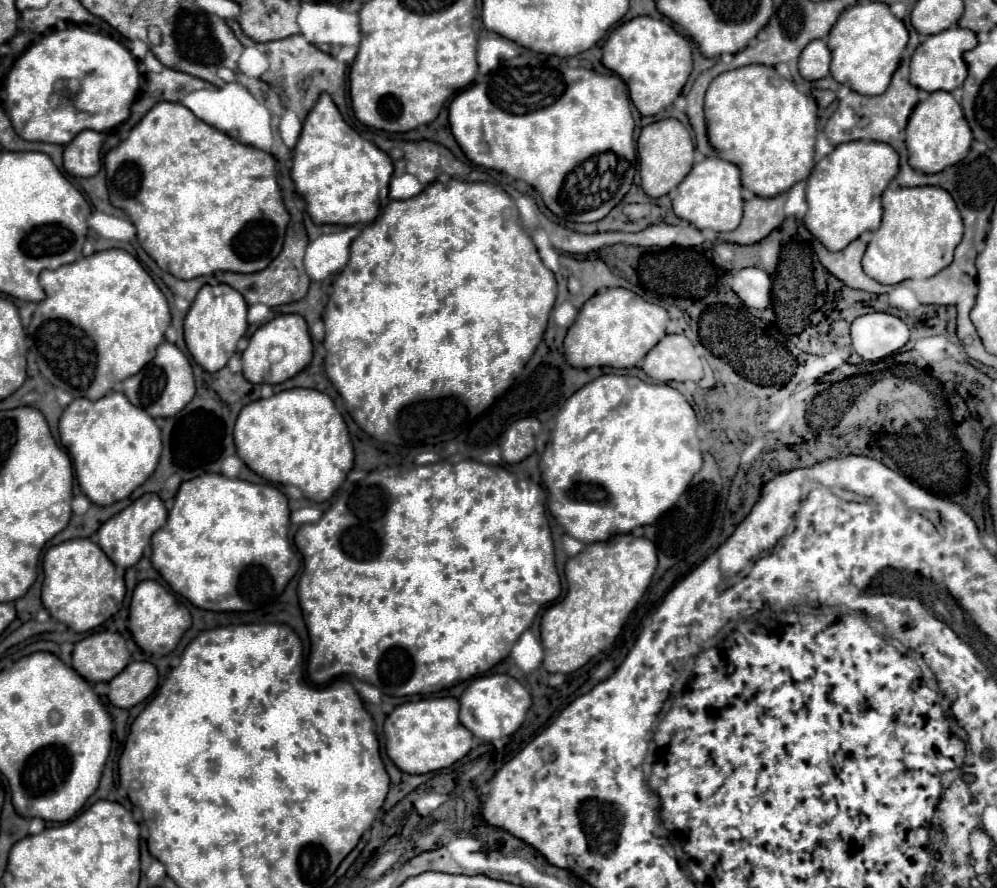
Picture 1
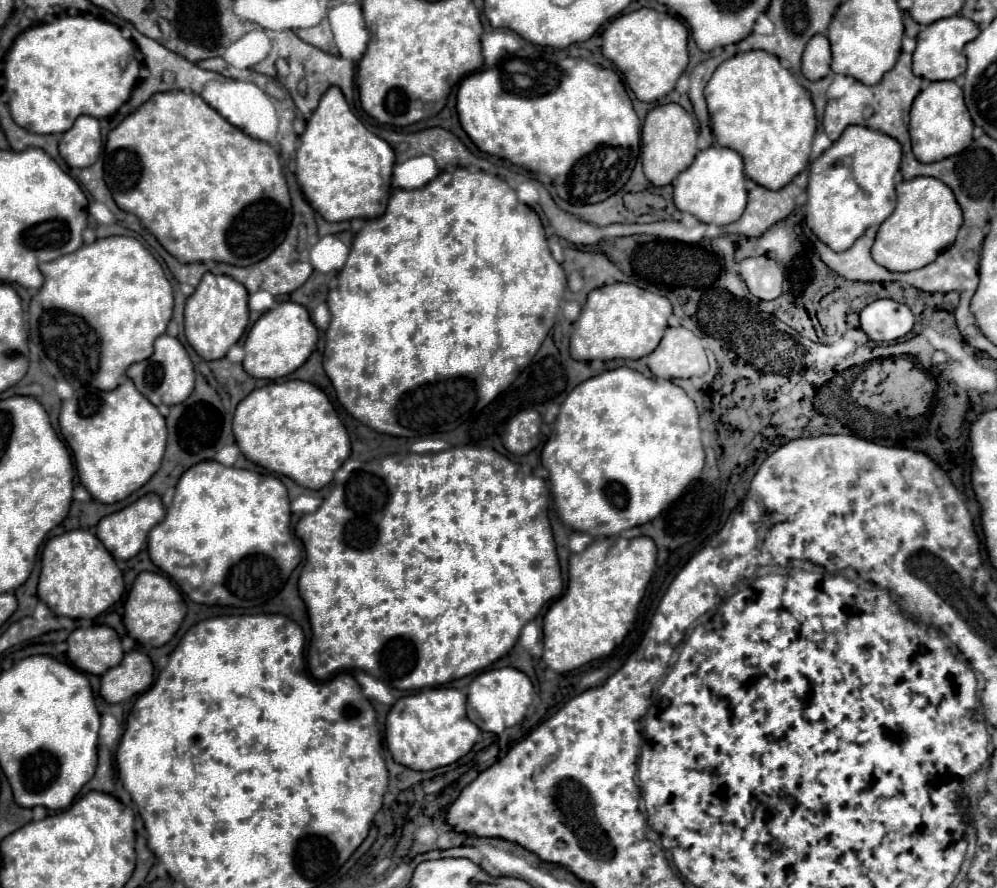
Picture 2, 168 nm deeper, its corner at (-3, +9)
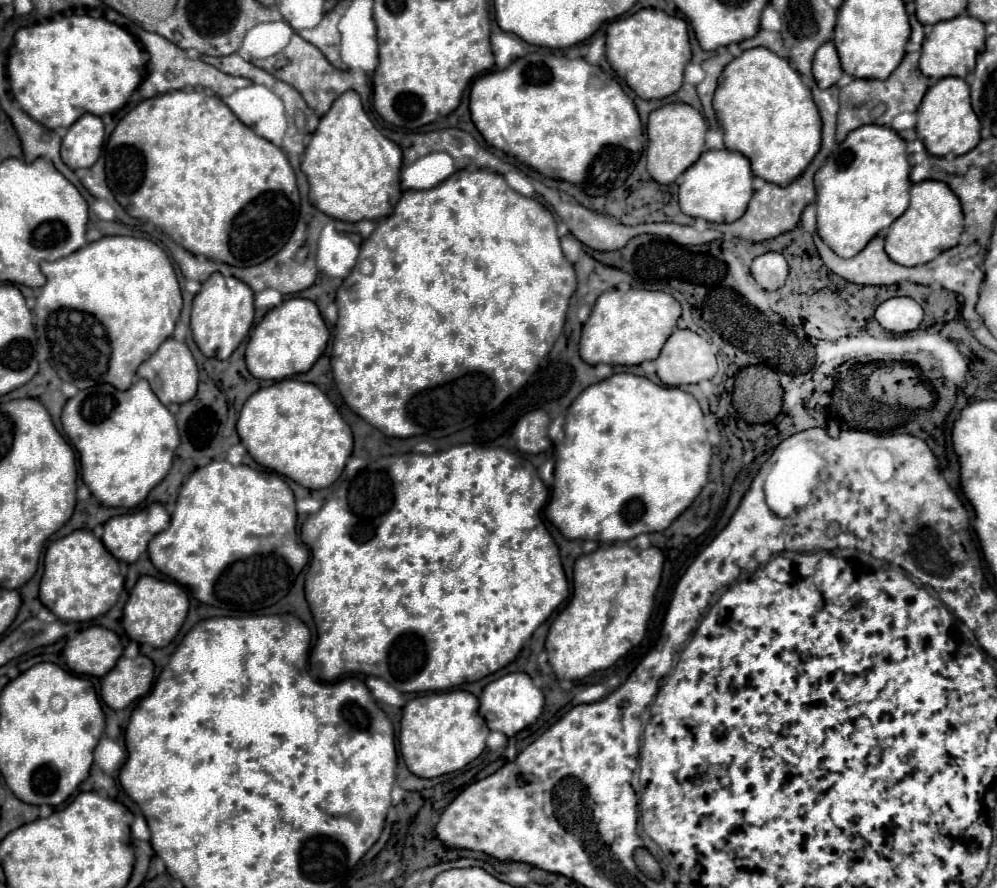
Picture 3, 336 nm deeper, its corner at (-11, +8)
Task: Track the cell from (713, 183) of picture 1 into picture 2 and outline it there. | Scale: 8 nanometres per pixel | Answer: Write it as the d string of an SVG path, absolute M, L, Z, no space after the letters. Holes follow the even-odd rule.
M713 145L697 153L691 167L687 167L675 179L675 205L679 211L695 215L703 223L715 225L729 225L737 221L747 203L747 189L745 189L745 173L743 173L743 159L737 151Z

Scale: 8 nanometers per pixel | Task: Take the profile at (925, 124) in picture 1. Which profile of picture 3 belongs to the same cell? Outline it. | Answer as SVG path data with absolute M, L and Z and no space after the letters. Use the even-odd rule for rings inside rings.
M947 76L937 80L927 90L927 94L923 96L923 102L917 108L917 138L925 144L925 148L933 156L967 154L971 148L979 144L981 140L979 130L981 126L969 100L969 86L965 84L963 78Z

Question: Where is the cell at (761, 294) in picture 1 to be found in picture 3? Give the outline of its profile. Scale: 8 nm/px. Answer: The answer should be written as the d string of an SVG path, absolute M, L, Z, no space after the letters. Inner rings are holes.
M777 252L761 254L751 264L753 278L765 290L777 290L777 288L781 288L783 282L785 282L785 278L787 278L787 272L789 272L787 260L781 254L777 254Z

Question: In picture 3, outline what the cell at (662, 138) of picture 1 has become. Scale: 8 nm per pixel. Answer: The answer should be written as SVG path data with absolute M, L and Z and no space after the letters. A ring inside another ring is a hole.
M673 102L653 110L647 120L647 172L651 178L659 184L675 182L705 150L705 132L707 124L701 112L689 104Z

